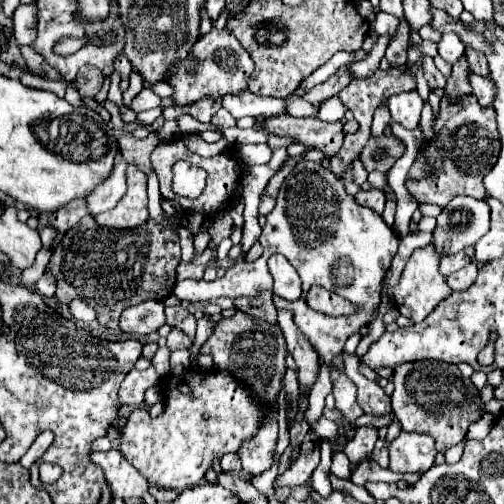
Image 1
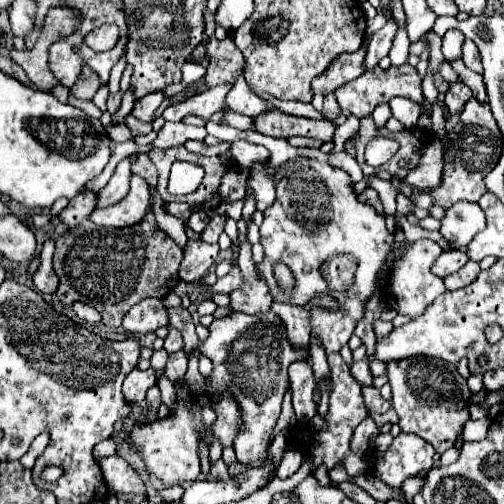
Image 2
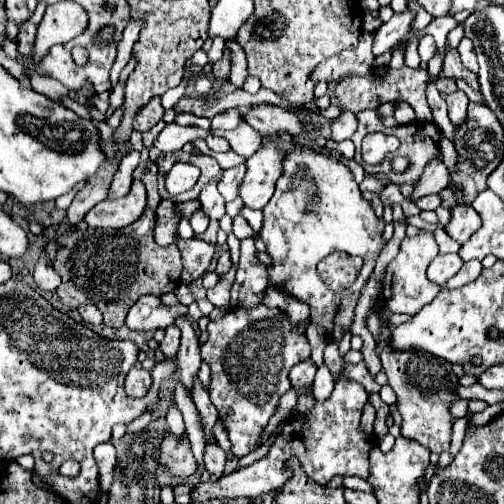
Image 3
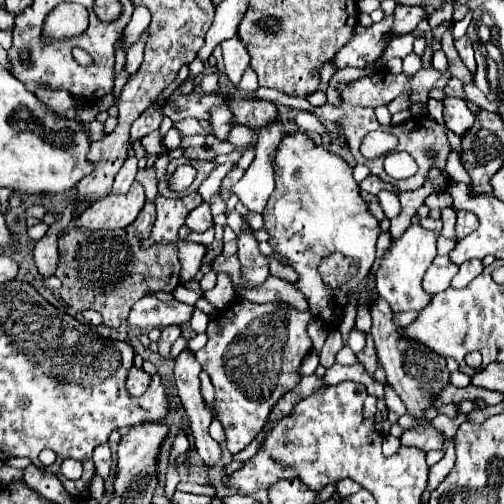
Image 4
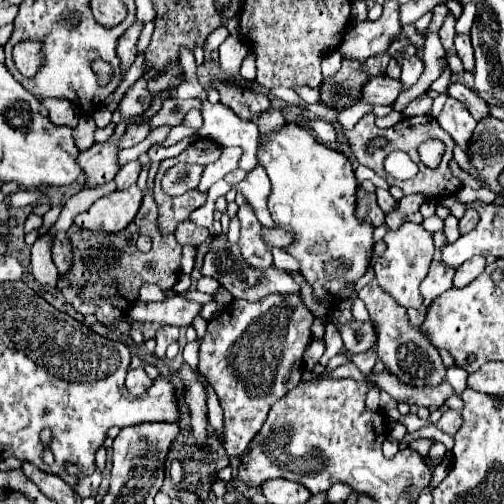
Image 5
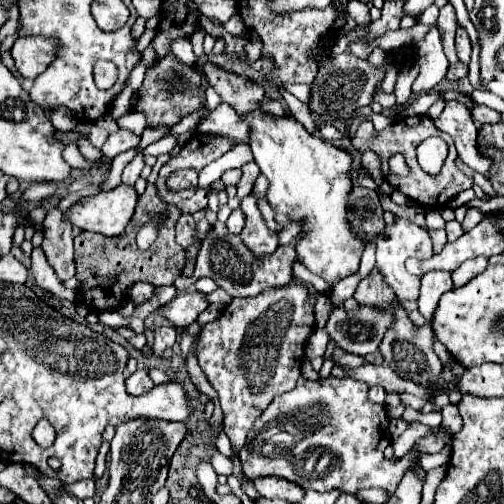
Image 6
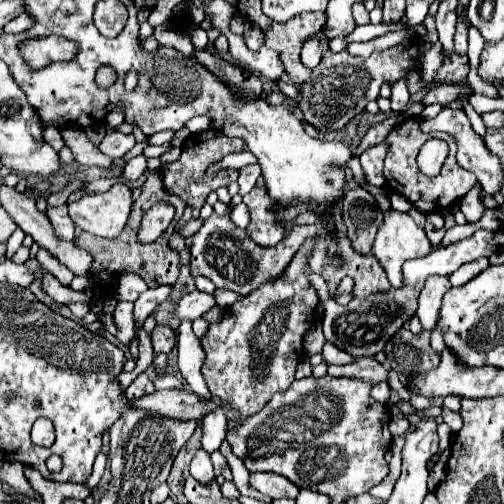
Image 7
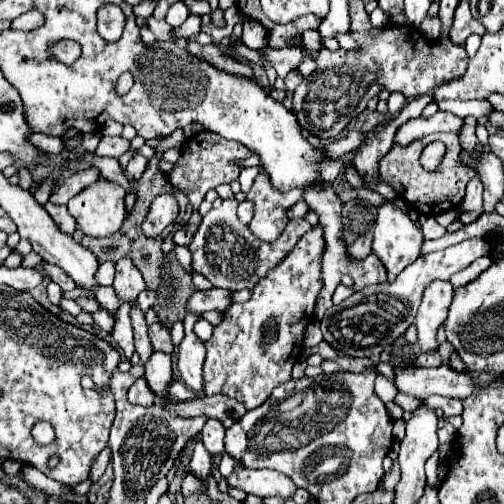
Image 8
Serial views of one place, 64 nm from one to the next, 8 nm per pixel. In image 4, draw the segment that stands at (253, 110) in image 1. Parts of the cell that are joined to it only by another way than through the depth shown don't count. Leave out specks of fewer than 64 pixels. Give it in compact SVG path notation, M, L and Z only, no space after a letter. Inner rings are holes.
M238 36L230 38L230 40L224 40L222 44L222 60L224 60L224 72L226 76L238 84L242 74L244 74L244 68L250 64L250 56L248 56L248 50L242 46L242 40Z

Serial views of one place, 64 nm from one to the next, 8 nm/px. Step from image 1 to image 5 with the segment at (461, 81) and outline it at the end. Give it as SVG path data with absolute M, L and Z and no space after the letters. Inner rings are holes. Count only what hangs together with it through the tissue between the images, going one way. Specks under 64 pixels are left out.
M446 100L444 110L436 120L454 138L454 142L466 154L470 154L468 146L470 146L470 138L472 138L472 132L478 122L472 118L472 114L466 110L466 106L460 104L458 100Z

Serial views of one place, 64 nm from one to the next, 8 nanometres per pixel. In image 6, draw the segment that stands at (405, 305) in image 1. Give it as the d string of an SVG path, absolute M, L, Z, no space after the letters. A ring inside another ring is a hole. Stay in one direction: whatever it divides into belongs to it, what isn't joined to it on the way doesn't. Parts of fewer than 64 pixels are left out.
M396 218L394 224L386 226L384 232L376 238L376 266L378 270L384 274L384 280L394 288L396 298L398 300L408 300L408 302L416 302L418 300L418 288L420 288L420 278L412 276L406 272L404 262L406 258L430 258L432 256L432 240L428 236L428 230L416 226L414 222L406 220L406 218Z

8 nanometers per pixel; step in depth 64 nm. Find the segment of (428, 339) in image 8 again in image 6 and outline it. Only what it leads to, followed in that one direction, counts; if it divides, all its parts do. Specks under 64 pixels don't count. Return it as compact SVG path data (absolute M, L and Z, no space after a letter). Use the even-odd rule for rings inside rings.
M428 272L422 278L420 296L418 296L418 310L426 318L426 322L432 322L432 316L434 316L440 296L452 288L454 288L454 284L450 278L450 272Z

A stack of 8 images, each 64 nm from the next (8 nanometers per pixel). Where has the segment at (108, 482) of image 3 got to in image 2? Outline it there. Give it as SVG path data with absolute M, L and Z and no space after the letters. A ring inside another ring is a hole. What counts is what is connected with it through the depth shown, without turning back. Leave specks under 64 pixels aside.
M108 438L108 440L100 442L100 444L96 444L96 448L94 448L94 456L96 456L96 460L104 460L104 458L114 456L114 454L116 454L116 444L114 444L112 438Z

